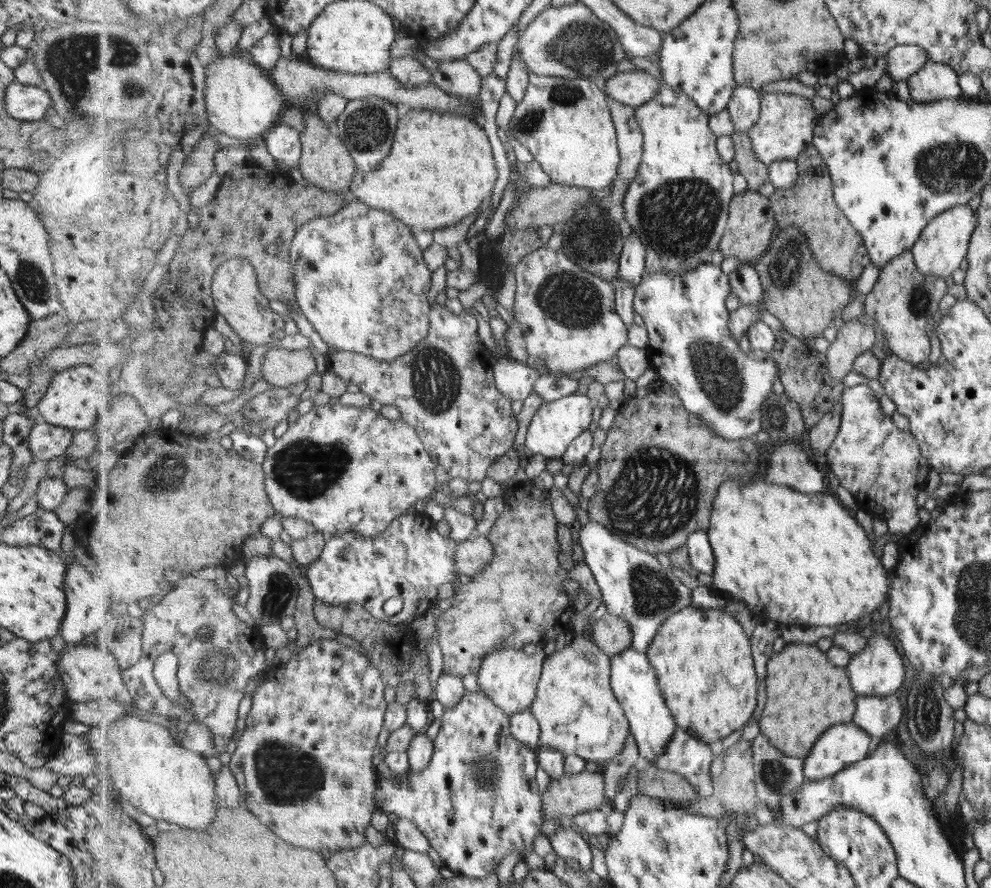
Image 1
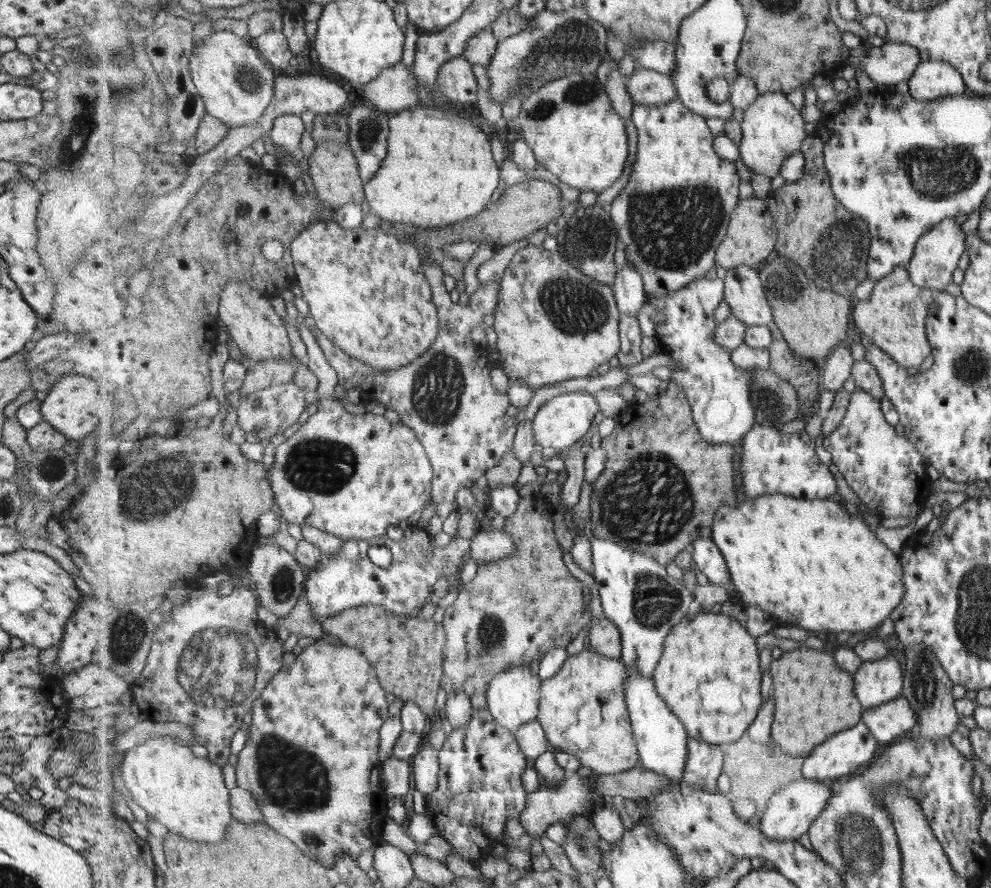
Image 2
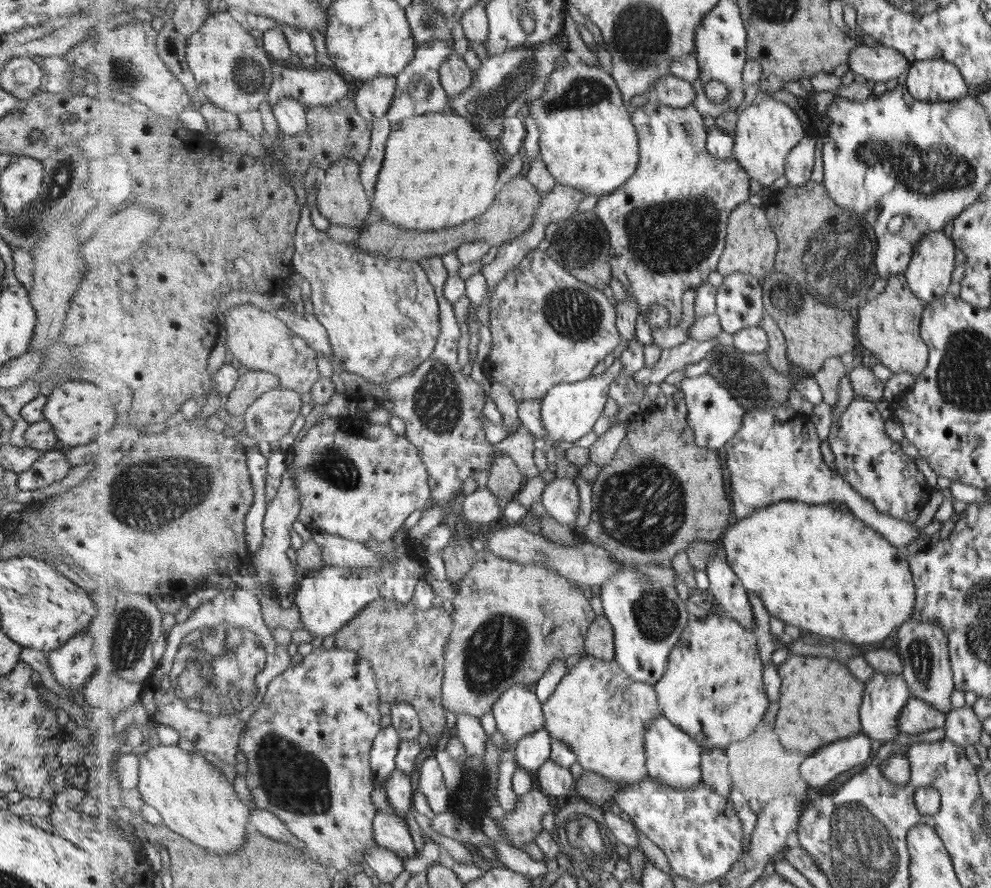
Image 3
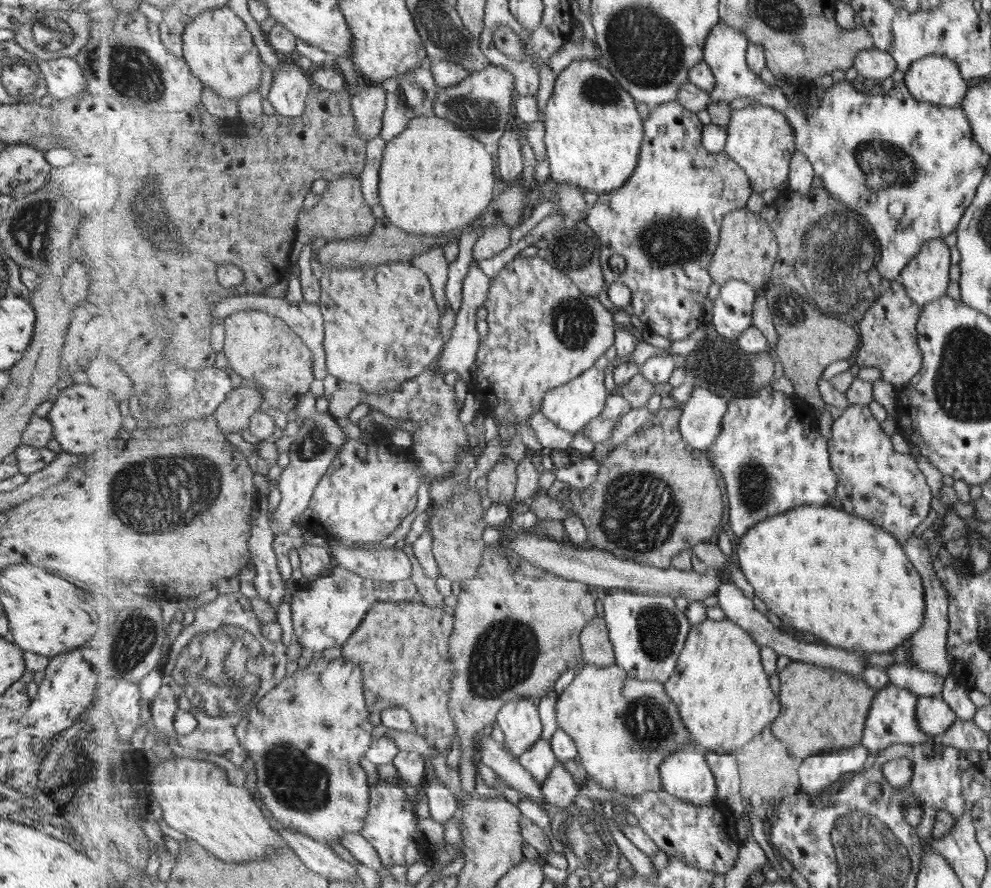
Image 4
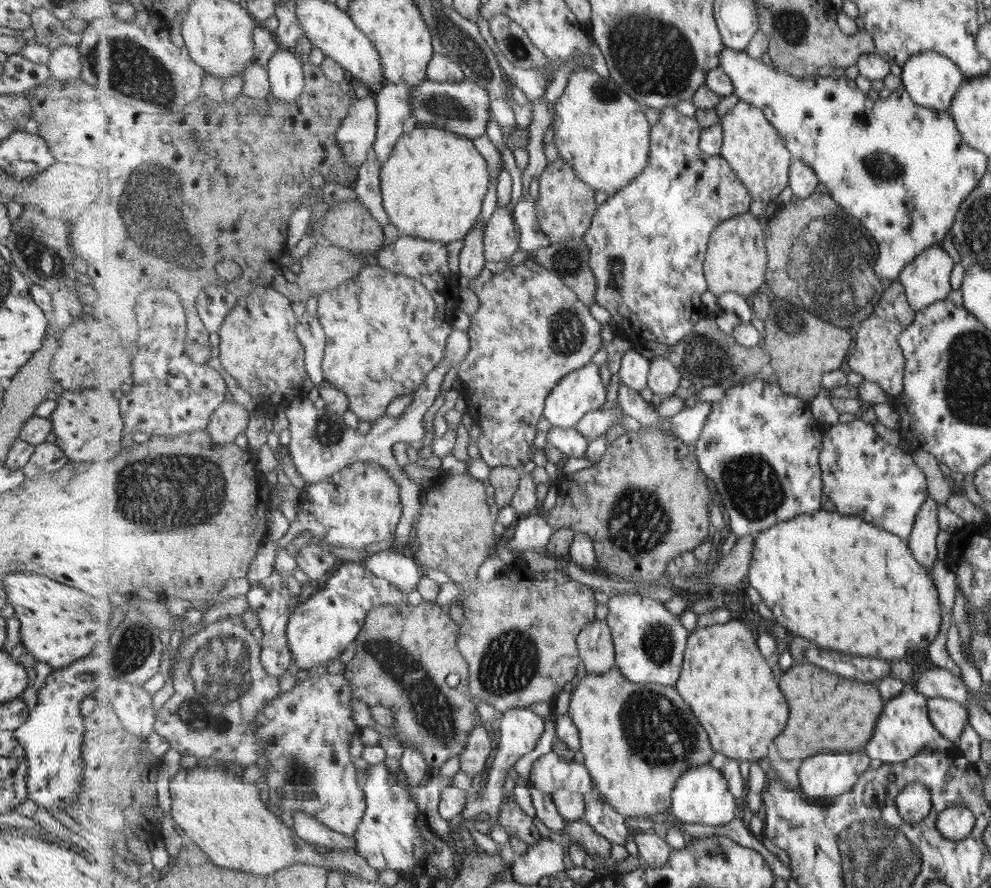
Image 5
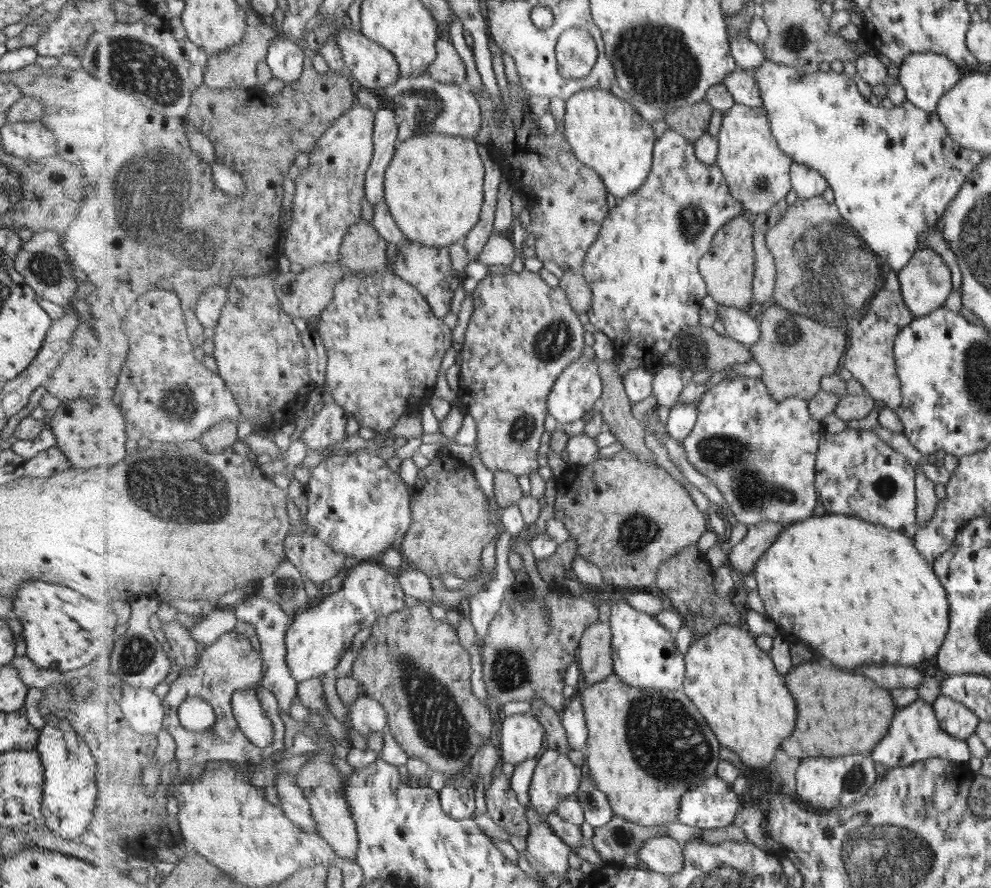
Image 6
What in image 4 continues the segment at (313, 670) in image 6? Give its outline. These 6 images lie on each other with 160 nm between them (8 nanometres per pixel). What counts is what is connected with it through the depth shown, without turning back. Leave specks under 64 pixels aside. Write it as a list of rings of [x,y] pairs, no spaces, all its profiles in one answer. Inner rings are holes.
[[[334,565],[330,573],[311,579],[305,588],[297,590],[290,601],[293,630],[302,648],[323,652],[331,646],[341,647],[351,638],[369,608],[377,603],[377,582],[355,570]]]

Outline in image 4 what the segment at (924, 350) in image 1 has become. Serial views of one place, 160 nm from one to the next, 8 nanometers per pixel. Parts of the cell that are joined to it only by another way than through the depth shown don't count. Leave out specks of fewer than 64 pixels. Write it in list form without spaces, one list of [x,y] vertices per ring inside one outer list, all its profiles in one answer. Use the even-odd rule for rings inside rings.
[[[892,281],[890,288],[856,324],[861,343],[852,364],[857,368],[877,368],[883,381],[904,386],[923,369],[923,352],[919,348],[917,330],[922,307],[911,300],[902,281]]]

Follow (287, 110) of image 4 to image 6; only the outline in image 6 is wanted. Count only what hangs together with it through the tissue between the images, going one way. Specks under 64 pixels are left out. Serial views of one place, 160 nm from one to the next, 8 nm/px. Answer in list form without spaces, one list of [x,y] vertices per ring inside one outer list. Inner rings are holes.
[[[282,35],[271,43],[266,61],[275,77],[285,82],[297,82],[303,74],[305,52],[296,41]]]

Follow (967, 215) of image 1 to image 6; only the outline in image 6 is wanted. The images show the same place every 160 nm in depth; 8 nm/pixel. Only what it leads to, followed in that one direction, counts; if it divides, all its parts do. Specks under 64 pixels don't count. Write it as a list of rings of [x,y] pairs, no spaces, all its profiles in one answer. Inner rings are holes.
[[[929,248],[917,250],[898,277],[905,304],[915,318],[943,307],[951,290],[951,276],[943,256]]]

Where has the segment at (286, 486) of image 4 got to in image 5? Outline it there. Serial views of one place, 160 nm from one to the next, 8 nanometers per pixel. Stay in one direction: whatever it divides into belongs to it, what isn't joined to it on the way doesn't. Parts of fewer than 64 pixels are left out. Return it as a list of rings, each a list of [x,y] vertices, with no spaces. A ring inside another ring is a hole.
[[[451,322],[449,326],[451,334],[447,338],[446,356],[442,362],[439,362],[427,374],[425,382],[414,393],[414,402],[397,418],[390,418],[386,414],[384,417],[376,420],[377,422],[372,425],[372,429],[365,436],[358,434],[355,428],[349,428],[347,422],[342,420],[340,414],[335,414],[324,408],[315,408],[313,400],[309,400],[308,397],[303,396],[291,401],[291,404],[287,405],[285,409],[285,414],[290,422],[289,429],[292,434],[292,439],[287,448],[292,456],[292,462],[296,470],[306,482],[305,486],[326,480],[333,474],[343,470],[343,468],[358,461],[378,462],[399,481],[399,484],[402,486],[404,515],[398,524],[398,529],[393,532],[395,542],[392,548],[401,552],[409,551],[409,543],[413,540],[410,536],[411,534],[415,535],[415,526],[421,514],[424,493],[419,490],[415,482],[407,478],[407,475],[401,471],[401,466],[397,464],[397,460],[395,460],[395,456],[391,455],[391,452],[393,452],[393,446],[397,442],[414,444],[416,441],[424,438],[423,420],[425,420],[425,414],[435,404],[435,400],[437,400],[437,396],[441,392],[441,386],[445,382],[445,376],[449,374],[451,368],[458,370],[461,363],[465,361],[467,353],[471,351],[471,338],[469,338],[469,334],[463,332],[463,330],[455,329]]]

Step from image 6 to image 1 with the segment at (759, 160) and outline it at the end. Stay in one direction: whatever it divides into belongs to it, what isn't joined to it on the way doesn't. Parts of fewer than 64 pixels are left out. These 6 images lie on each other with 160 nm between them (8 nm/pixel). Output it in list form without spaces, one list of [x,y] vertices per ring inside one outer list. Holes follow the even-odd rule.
[[[783,92],[763,95],[759,120],[748,131],[756,155],[768,166],[780,160],[796,160],[814,144],[815,118],[818,116],[813,102],[805,96]]]

